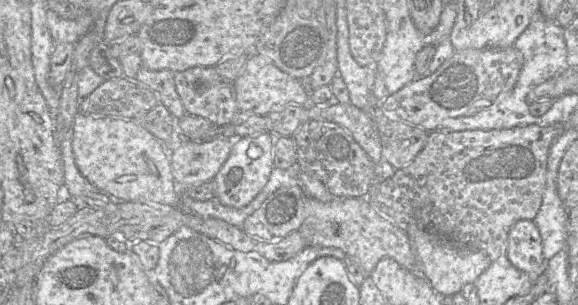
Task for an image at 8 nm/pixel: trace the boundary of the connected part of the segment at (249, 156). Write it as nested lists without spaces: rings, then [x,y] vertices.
[[[266,132],[256,136],[236,138],[228,159],[214,178],[216,199],[232,208],[247,206],[267,184],[274,168],[275,137]]]

